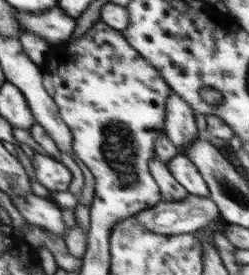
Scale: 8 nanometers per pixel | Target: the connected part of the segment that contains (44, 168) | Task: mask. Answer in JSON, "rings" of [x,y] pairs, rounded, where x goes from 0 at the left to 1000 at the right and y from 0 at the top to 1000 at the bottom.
{"rings":[[[181,560],[133,571],[129,600],[141,615],[149,658],[201,695],[269,695],[293,633],[241,582]]]}

